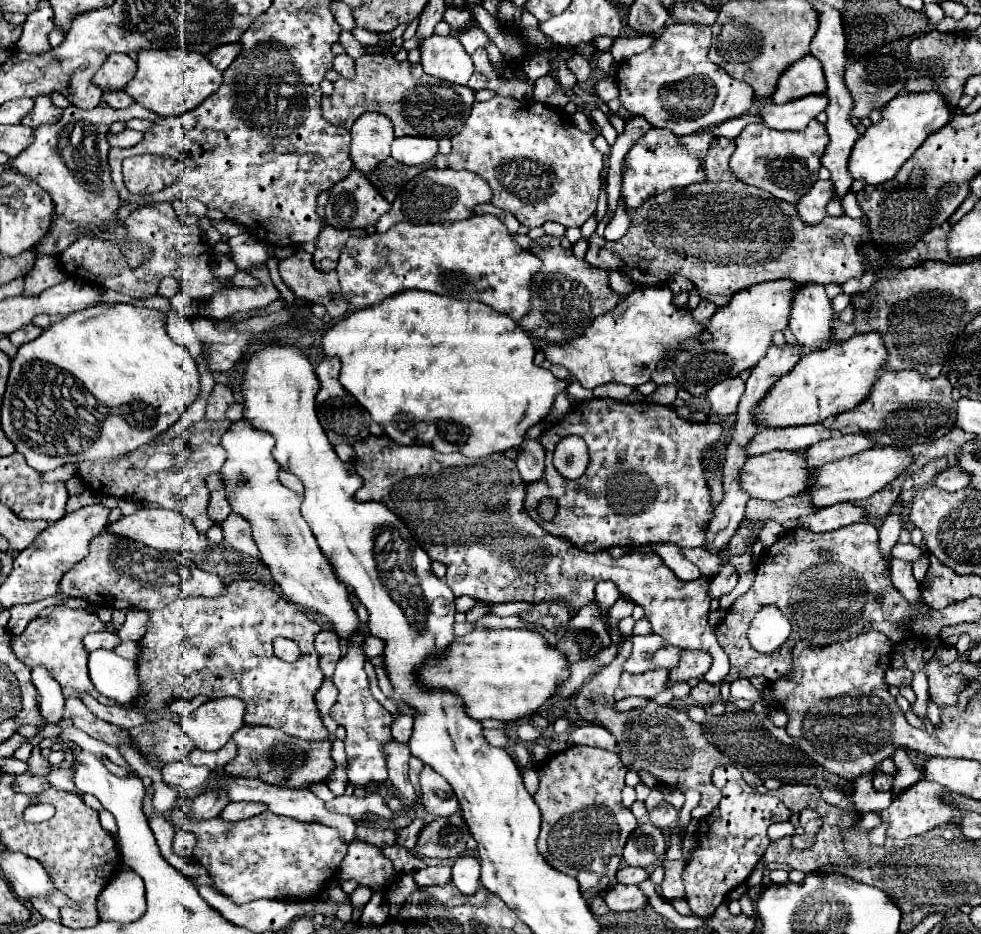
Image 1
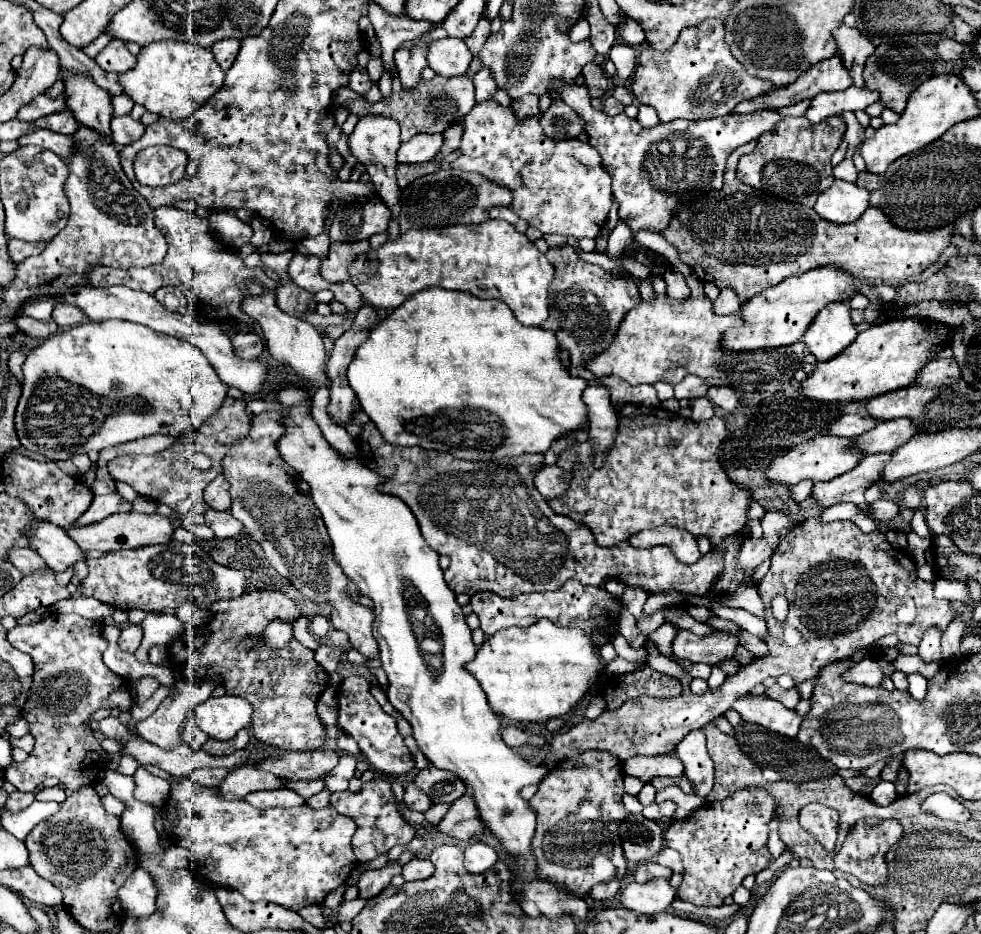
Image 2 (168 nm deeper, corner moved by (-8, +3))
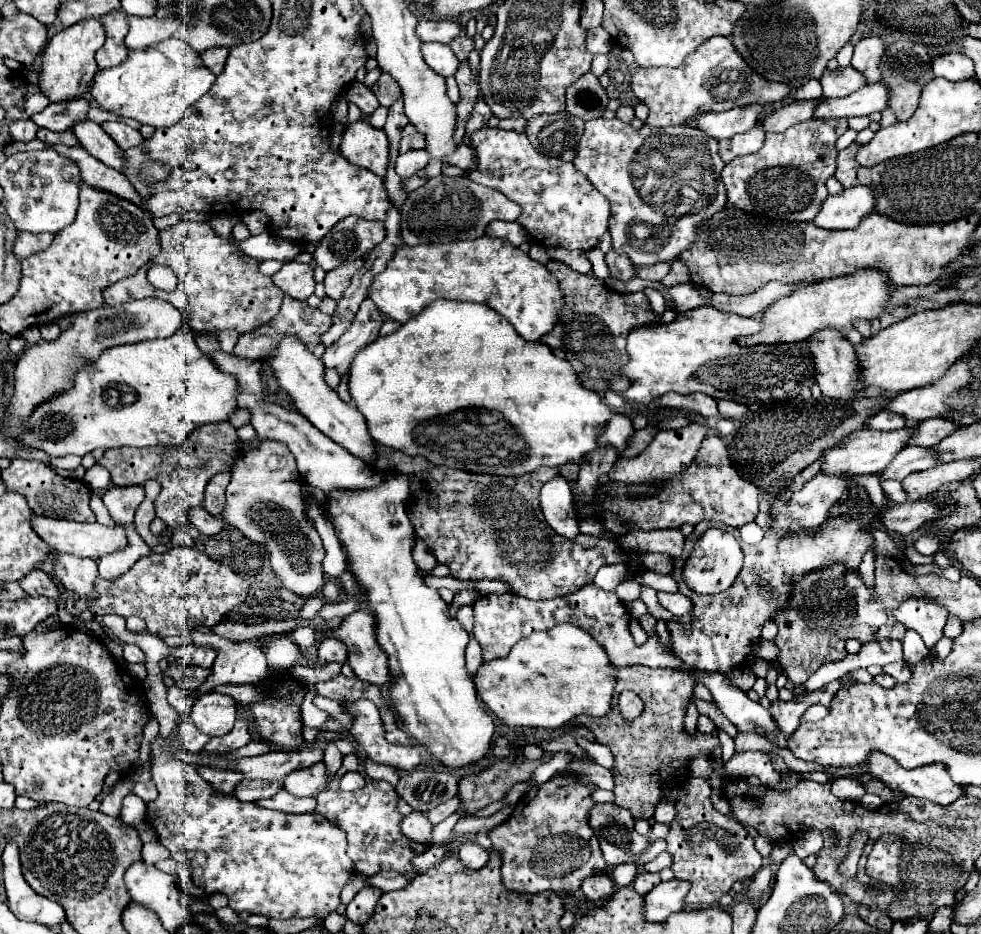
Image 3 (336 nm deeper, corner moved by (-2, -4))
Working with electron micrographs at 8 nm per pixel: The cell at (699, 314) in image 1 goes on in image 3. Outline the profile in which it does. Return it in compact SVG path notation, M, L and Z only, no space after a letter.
M768 282L766 286L762 286L760 290L756 290L752 294L746 294L746 296L712 294L712 298L708 302L710 302L710 306L714 306L716 310L722 310L722 312L732 312L732 314L746 316L746 318L758 318L760 312L764 312L778 298L788 296L790 292L794 292L802 286L804 284L788 286L788 284L780 284L780 282Z

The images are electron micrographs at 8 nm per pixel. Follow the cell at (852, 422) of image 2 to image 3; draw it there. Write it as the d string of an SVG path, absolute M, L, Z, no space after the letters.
M880 410L876 416L866 418L864 428L870 428L870 430L882 430L882 432L886 432L886 430L900 430L900 428L904 428L904 418L898 416L898 414Z

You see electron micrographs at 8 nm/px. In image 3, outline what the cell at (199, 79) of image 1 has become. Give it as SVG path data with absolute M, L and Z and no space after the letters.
M168 38L146 50L130 50L120 68L98 70L94 76L94 102L122 118L134 118L140 124L174 126L188 106L198 102L214 84L216 76L202 64L198 52L178 38Z

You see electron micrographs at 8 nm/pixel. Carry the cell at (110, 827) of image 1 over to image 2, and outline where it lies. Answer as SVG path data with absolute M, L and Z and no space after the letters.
M106 795L106 797L102 799L102 805L104 805L104 809L106 809L108 813L112 813L112 815L122 815L122 811L124 811L124 803L122 803L120 799L116 799L114 795Z

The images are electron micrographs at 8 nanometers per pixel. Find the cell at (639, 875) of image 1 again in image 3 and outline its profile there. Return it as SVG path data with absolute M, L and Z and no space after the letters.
M646 872L646 874L638 874L632 886L634 886L634 890L636 890L640 896L644 896L644 894L650 892L650 888L654 888L656 884L660 884L660 876Z

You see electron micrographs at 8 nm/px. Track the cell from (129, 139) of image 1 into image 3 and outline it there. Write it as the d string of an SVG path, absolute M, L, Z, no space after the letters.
M118 120L118 122L104 122L102 128L104 128L106 134L112 136L112 140L114 140L122 150L128 150L128 148L132 148L132 146L138 146L138 144L144 140L138 130L126 126L126 124L120 122L120 120Z

